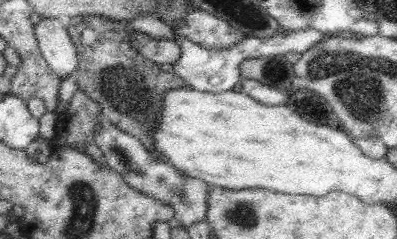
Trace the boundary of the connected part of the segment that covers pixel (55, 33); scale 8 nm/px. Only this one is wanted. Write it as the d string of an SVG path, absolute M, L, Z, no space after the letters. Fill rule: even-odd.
M44 17L36 24L36 33L45 58L61 77L76 75L80 67L80 52L72 39L65 19Z

